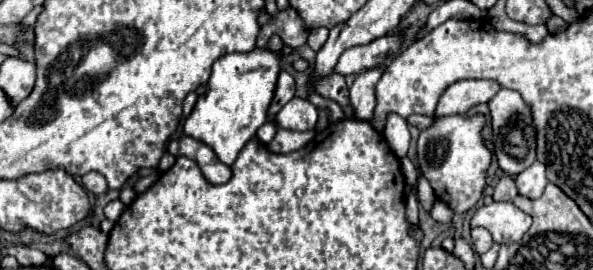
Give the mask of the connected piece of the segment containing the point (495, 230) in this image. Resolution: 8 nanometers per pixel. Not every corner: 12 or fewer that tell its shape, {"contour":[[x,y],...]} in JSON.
{"contour":[[512,202],[478,208],[470,224],[498,244],[528,232],[532,218]]}

